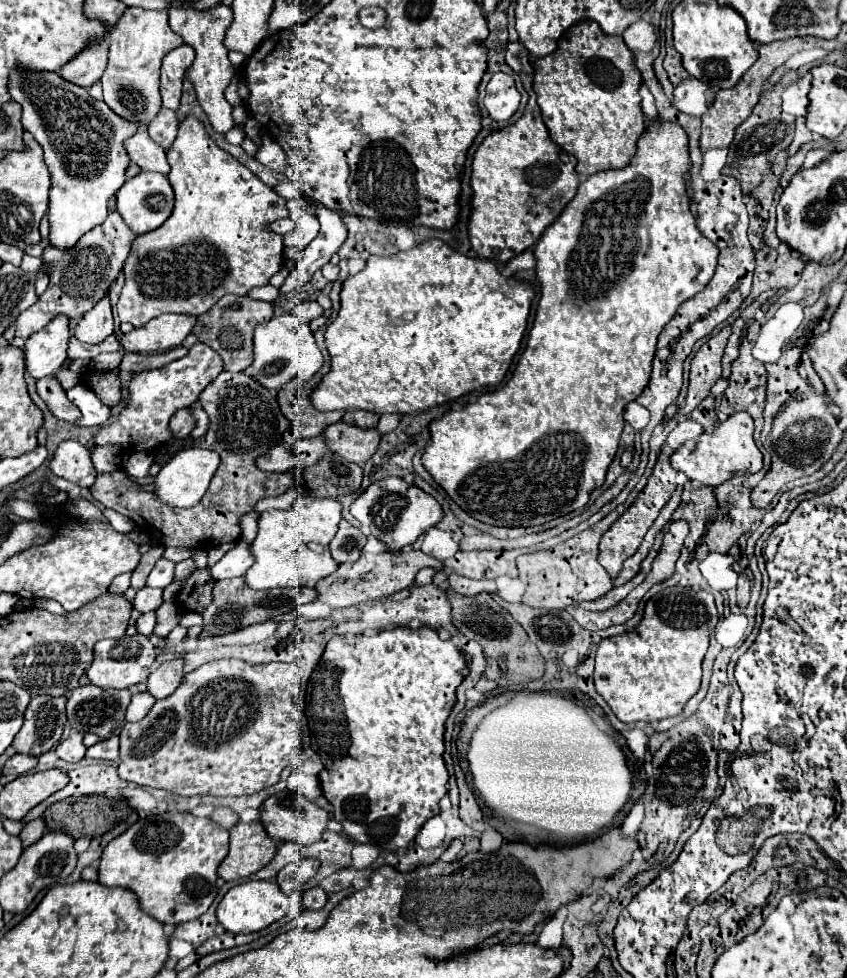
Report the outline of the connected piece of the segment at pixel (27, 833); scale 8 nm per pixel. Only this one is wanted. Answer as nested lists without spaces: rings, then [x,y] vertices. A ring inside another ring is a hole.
[[[43,817],[29,821],[29,823],[23,827],[21,835],[19,835],[19,839],[23,841],[23,847],[29,847],[29,845],[33,845],[37,839],[41,839],[41,835],[45,833],[45,829],[47,829],[47,825],[45,825],[45,819],[43,819]]]

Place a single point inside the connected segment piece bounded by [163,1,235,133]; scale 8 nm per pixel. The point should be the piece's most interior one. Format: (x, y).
(210, 73)

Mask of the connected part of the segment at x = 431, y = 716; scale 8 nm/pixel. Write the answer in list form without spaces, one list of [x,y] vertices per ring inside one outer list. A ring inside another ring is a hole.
[[[403,627],[385,629],[375,637],[359,635],[359,637],[353,637],[353,641],[349,641],[347,637],[333,637],[327,643],[327,649],[307,685],[305,715],[309,719],[311,745],[315,747],[317,755],[321,755],[321,761],[323,761],[323,771],[319,773],[323,795],[333,805],[333,819],[343,825],[343,833],[351,841],[371,843],[371,845],[381,847],[383,851],[405,851],[415,843],[415,837],[421,831],[423,823],[431,817],[439,815],[439,801],[447,793],[447,779],[449,779],[445,761],[443,761],[443,751],[445,751],[445,745],[443,745],[445,727],[443,725],[455,705],[455,689],[463,681],[461,669],[465,669],[465,665],[467,663],[463,661],[463,655],[459,653],[459,649],[451,641],[441,641],[439,635],[429,627],[421,627],[421,629],[413,629],[413,631],[403,629]]]

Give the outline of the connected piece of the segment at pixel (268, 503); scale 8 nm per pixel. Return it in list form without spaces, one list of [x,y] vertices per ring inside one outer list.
[[[291,487],[287,493],[283,495],[277,495],[277,497],[265,497],[261,499],[257,505],[255,505],[255,511],[257,513],[263,513],[267,509],[291,509],[293,507],[293,501],[301,495],[305,495],[307,491],[305,489],[299,489],[299,487]]]

